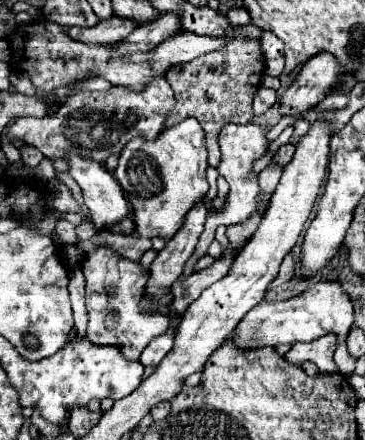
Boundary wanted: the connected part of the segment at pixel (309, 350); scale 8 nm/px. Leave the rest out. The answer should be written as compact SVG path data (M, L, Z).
M325 334L323 338L313 340L313 342L293 344L293 348L285 354L285 358L295 366L301 366L303 362L313 362L317 364L321 374L333 374L337 372L337 366L333 362L335 348L337 348L335 334Z

